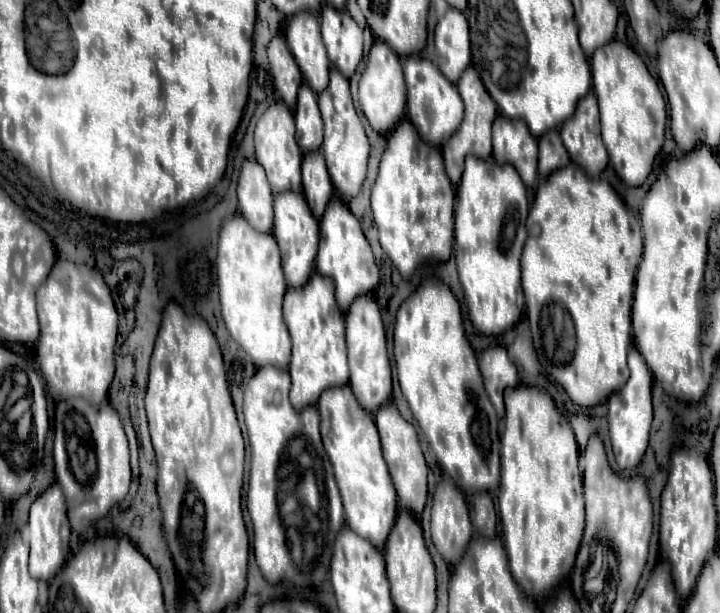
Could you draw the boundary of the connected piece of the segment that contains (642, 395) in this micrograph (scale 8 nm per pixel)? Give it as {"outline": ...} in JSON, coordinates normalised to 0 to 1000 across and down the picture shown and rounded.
{"outline":[[[878,568],[872,577],[872,600],[875,600],[875,620],[869,630],[864,630],[853,646],[844,653],[844,688],[847,688],[847,721],[856,744],[856,757],[861,767],[881,763],[889,747],[897,737],[900,728],[900,705],[906,692],[906,623],[908,613],[897,591],[892,587],[892,577]]]}

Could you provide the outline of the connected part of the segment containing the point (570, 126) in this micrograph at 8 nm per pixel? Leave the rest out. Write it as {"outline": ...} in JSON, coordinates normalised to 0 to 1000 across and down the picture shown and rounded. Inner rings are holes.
{"outline":[[[817,150],[803,166],[797,189],[781,202],[778,222],[792,258],[808,271],[819,290],[831,290],[844,271],[844,248],[831,215],[831,163],[825,163],[825,150]]]}

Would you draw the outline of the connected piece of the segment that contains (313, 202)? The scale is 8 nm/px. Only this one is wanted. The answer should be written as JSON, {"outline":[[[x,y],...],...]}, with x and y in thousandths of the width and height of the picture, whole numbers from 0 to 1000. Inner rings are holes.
{"outline":[[[444,245],[431,248],[431,254],[422,254],[419,300],[422,300],[422,320],[425,320],[436,352],[444,356],[464,313],[464,303],[458,300],[458,284],[453,281],[453,261],[447,261]]]}

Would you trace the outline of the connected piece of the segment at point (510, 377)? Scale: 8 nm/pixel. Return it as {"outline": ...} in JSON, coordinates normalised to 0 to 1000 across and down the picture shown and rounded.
{"outline":[[[700,564],[678,568],[667,577],[667,604],[675,617],[675,639],[692,672],[692,679],[700,679],[700,656],[697,643],[703,633],[711,633],[719,626],[719,607],[714,591],[706,584],[706,571]]]}

